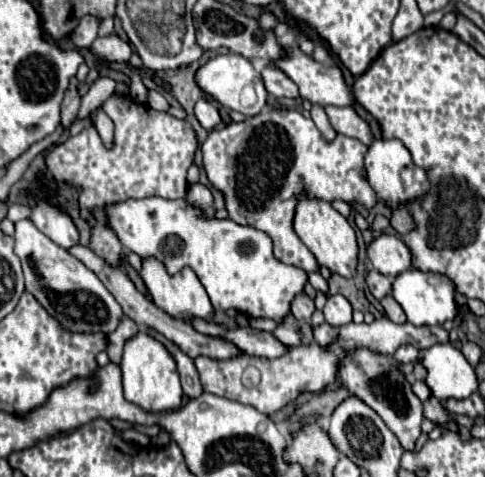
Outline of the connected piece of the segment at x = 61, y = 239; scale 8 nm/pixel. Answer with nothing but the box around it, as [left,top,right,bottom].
[31,201,79,249]

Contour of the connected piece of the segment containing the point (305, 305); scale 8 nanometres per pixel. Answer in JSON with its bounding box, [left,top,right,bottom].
[291,295,315,321]

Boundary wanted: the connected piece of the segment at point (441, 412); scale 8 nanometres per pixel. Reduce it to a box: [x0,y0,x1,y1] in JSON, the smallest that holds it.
[423,397,449,423]

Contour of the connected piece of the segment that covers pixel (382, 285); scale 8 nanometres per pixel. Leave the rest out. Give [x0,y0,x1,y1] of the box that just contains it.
[365,269,391,299]

